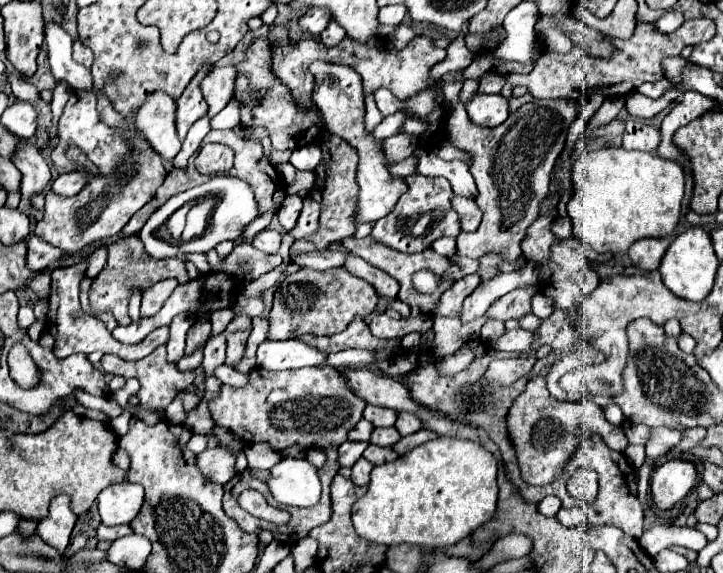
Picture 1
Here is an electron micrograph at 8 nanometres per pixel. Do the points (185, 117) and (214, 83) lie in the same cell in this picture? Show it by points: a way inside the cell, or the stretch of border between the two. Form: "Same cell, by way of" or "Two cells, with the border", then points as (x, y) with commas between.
Two cells, with the border (208, 113), (209, 107), (204, 99), (201, 84), (206, 75), (212, 70), (213, 64)

